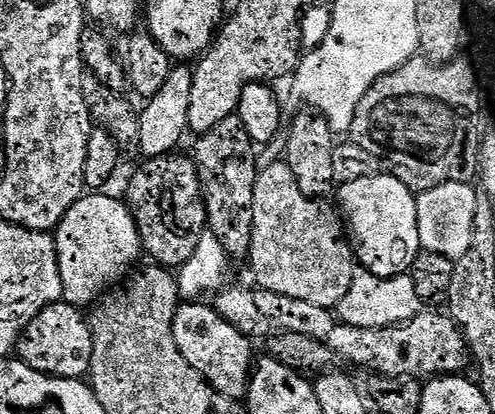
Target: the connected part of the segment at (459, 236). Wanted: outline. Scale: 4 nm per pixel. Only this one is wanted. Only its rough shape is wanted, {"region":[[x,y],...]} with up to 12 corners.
{"region":[[434,182],[416,196],[424,250],[456,261],[472,247],[476,186]]}

